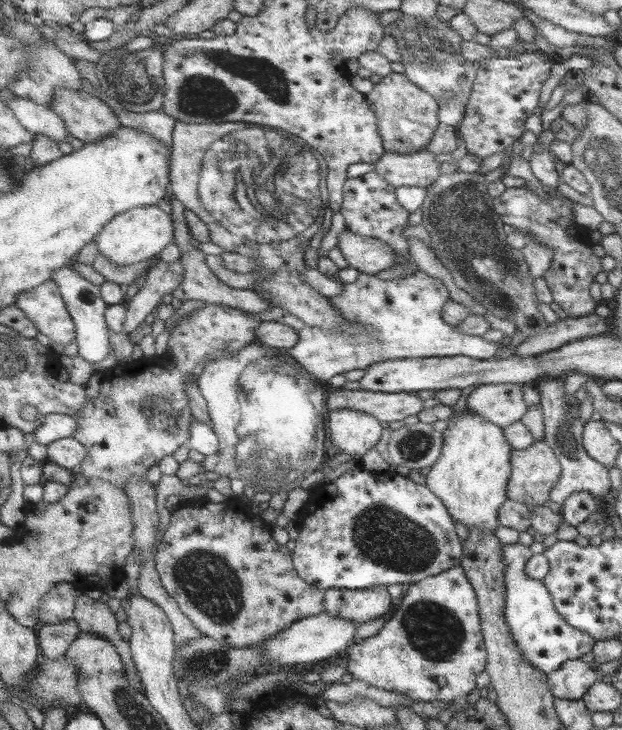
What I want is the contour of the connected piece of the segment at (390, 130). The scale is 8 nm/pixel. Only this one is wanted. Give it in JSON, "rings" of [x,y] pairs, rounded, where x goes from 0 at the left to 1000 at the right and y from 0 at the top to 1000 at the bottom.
{"rings":[[[629,101],[614,105],[592,130],[595,149],[606,156],[608,182],[613,184],[619,205],[659,211],[686,204],[696,195],[707,173],[707,140],[672,121],[650,101]]]}

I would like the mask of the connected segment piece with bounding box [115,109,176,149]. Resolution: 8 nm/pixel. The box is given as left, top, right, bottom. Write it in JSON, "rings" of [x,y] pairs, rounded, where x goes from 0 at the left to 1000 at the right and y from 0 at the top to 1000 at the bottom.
{"rings":[[[199,149],[190,151],[185,156],[195,164],[196,174],[233,181],[238,186],[259,192],[268,204],[277,203],[278,177],[283,166],[262,152],[222,156],[222,153],[209,153]]]}

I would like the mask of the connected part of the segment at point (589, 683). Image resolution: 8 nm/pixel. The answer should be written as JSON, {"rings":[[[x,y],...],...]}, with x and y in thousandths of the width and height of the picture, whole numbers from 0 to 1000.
{"rings":[[[936,903],[905,907],[902,915],[881,925],[881,940],[897,958],[932,959],[961,932],[958,918]]]}

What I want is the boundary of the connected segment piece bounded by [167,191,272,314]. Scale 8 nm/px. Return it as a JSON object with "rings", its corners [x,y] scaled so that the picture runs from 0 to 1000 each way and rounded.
{"rings":[[[270,263],[268,274],[273,277],[277,285],[277,297],[280,300],[278,312],[281,314],[283,332],[286,340],[293,342],[289,356],[297,367],[294,385],[289,392],[275,400],[281,414],[291,415],[299,411],[330,411],[333,416],[350,416],[360,419],[370,419],[392,427],[428,427],[437,419],[431,416],[412,397],[381,396],[365,389],[360,389],[336,367],[331,364],[328,352],[330,349],[323,342],[317,340],[315,330],[305,321],[299,297],[299,284],[277,267],[277,263]]]}

